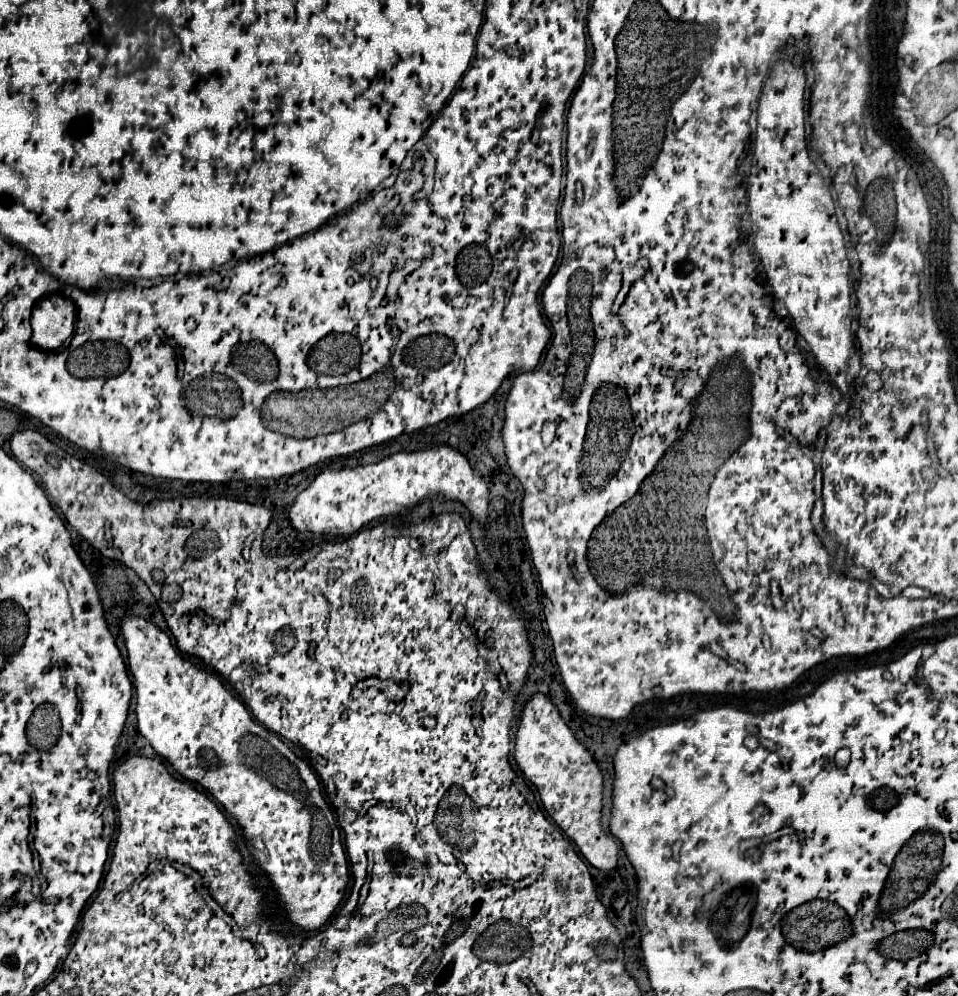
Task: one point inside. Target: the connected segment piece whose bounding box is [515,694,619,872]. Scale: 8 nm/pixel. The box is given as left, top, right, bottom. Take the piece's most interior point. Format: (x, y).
(570, 785)

